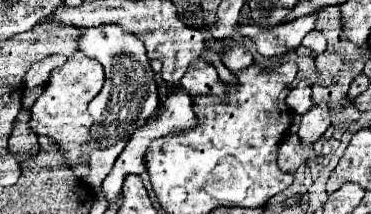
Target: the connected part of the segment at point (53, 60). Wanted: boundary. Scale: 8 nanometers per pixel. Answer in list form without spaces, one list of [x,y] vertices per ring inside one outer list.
[[[50,55],[38,63],[34,63],[28,73],[24,75],[24,87],[32,89],[32,87],[38,87],[38,85],[46,85],[48,79],[50,79],[50,73],[52,69],[60,67],[66,63],[66,57],[64,55]]]

